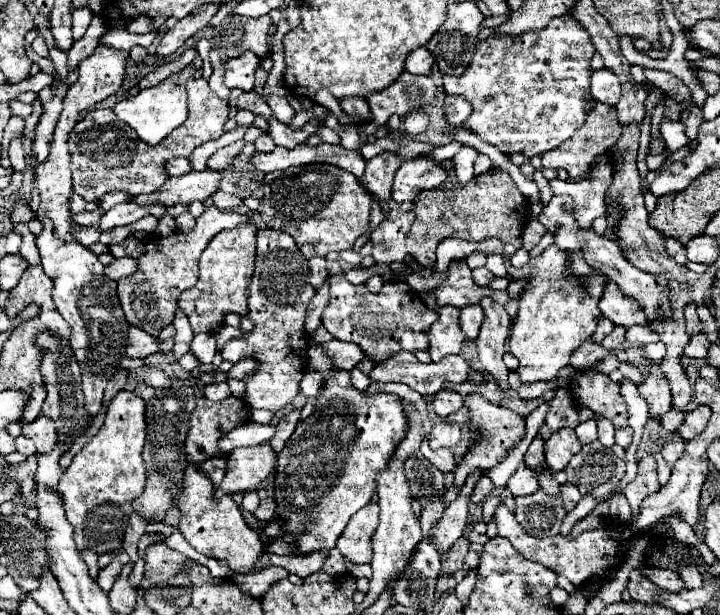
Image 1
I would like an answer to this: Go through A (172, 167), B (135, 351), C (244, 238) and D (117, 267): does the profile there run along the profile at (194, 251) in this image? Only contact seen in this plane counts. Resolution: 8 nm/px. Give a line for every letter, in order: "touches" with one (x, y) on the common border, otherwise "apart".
A: apart
B: touches (144, 330)
C: touches (199, 258)
D: touches (130, 274)

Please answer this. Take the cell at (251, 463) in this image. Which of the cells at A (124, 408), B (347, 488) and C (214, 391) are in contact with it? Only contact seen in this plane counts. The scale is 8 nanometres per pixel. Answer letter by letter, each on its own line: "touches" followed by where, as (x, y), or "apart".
A: apart
B: touches (274, 463)
C: apart

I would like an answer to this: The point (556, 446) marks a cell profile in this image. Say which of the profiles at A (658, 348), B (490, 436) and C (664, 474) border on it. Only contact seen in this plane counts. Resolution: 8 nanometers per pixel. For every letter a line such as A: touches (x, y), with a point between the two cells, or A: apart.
A: apart
B: apart
C: apart

